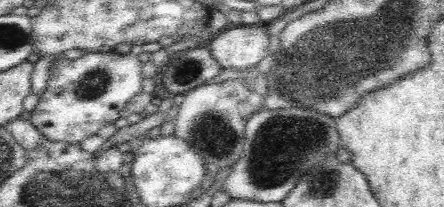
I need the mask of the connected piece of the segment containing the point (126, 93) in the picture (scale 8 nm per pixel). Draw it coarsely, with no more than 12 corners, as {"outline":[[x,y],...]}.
{"outline":[[131,51],[51,65],[30,121],[80,144],[142,91]]}

